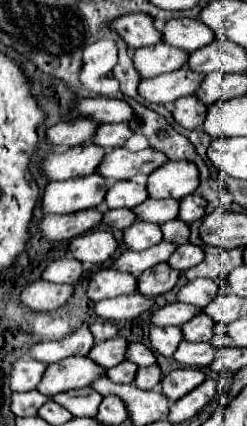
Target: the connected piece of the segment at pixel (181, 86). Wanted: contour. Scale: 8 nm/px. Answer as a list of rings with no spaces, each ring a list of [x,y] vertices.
[[[180,68],[176,72],[168,72],[168,74],[160,74],[148,80],[140,80],[138,84],[138,94],[152,102],[152,104],[172,104],[182,96],[190,96],[194,94],[196,86],[200,86],[202,82],[202,74],[192,74],[192,70]]]

